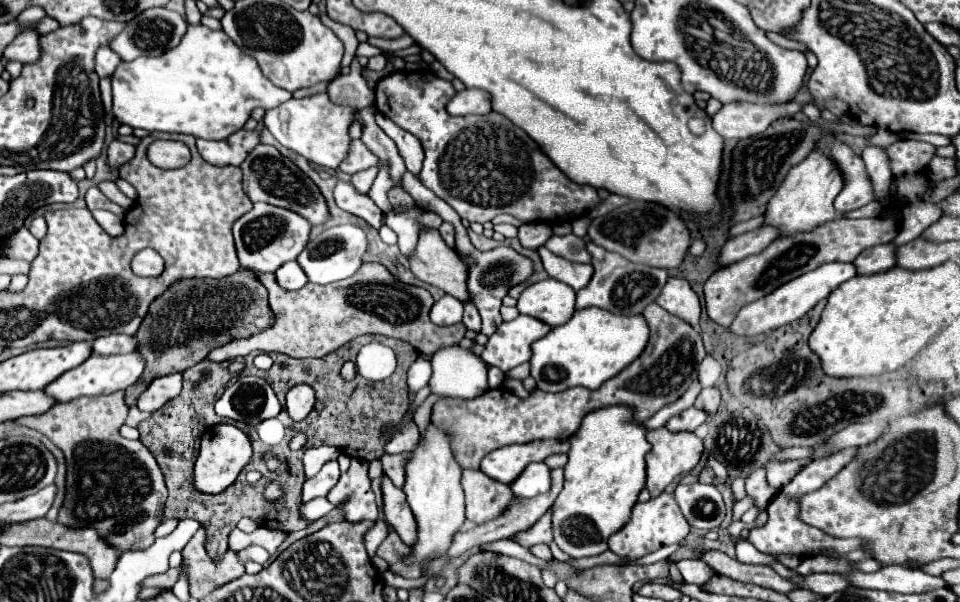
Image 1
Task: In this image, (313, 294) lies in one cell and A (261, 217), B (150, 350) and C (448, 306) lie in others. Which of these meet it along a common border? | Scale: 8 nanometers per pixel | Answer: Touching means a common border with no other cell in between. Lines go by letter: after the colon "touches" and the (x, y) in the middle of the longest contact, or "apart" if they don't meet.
A: touches (266, 272)
B: touches (259, 331)
C: touches (435, 323)

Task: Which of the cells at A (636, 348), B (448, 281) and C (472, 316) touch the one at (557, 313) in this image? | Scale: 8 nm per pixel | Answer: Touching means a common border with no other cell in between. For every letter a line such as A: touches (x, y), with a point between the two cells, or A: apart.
A: touches (565, 321)
B: apart
C: apart

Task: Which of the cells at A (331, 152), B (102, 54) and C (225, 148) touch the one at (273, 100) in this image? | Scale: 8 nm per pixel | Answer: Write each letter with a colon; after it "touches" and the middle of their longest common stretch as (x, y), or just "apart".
A: touches (279, 105)
B: touches (116, 68)
C: touches (221, 139)

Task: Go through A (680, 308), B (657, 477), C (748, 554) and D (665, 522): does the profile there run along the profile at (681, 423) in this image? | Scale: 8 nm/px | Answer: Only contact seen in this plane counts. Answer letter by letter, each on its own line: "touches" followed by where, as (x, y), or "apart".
A: apart
B: touches (677, 431)
C: apart
D: apart

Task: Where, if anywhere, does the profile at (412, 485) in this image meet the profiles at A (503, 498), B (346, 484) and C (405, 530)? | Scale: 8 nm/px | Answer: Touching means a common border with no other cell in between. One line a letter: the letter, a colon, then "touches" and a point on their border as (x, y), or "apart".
A: touches (463, 494)
B: apart
C: touches (412, 515)

